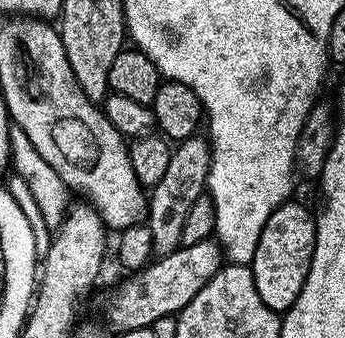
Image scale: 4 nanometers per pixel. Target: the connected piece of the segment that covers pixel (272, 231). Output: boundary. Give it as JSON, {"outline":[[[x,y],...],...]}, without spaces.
{"outline":[[[288,200],[276,208],[273,216],[265,220],[265,228],[261,228],[261,240],[257,240],[257,252],[250,268],[253,280],[257,280],[257,293],[273,311],[288,310],[309,276],[315,247],[315,220],[312,211],[310,214],[301,203]]]}

